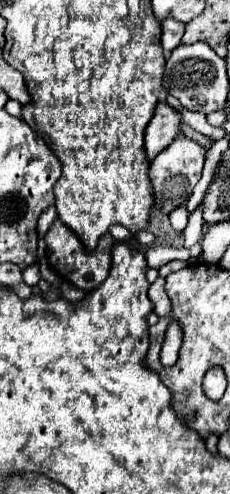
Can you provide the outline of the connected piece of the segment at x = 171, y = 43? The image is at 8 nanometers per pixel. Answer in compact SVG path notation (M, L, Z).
M165 18L161 22L163 34L161 34L161 46L163 46L163 53L165 58L171 54L171 50L175 50L181 44L181 36L185 30L183 22L175 22L173 18Z

